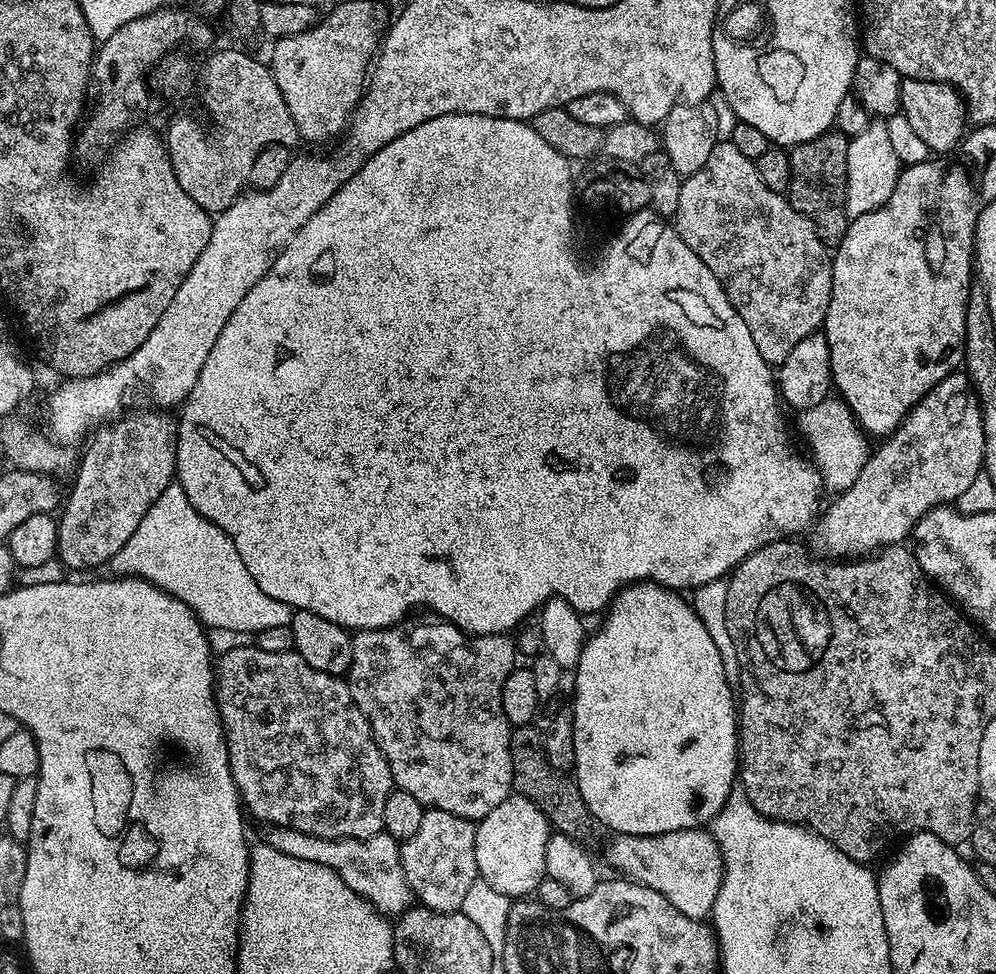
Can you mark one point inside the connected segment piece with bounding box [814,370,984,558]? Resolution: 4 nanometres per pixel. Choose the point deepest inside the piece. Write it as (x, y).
(929, 461)

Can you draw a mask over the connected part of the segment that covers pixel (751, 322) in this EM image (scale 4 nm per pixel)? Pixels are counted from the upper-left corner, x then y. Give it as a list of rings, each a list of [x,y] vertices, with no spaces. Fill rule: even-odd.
[[[717,142],[713,146],[713,152],[706,159],[706,164],[684,180],[682,194],[678,201],[678,210],[674,217],[674,227],[682,238],[682,242],[686,242],[686,246],[690,246],[690,250],[694,250],[694,254],[698,254],[700,261],[708,267],[710,274],[714,274],[714,278],[718,278],[718,282],[728,295],[728,300],[734,306],[734,310],[742,318],[742,322],[746,322],[746,326],[750,330],[750,338],[754,338],[754,346],[758,346],[758,354],[762,354],[762,358],[769,366],[778,366],[782,362],[786,362],[790,350],[794,350],[794,346],[798,346],[798,342],[802,342],[802,338],[806,338],[806,334],[817,331],[823,325],[832,293],[832,256],[829,245],[821,242],[810,221],[798,210],[794,210],[781,193],[770,190],[770,186],[766,186],[766,182],[762,182],[762,178],[758,178],[756,162],[746,158],[746,154],[734,150],[734,146],[730,142]]]

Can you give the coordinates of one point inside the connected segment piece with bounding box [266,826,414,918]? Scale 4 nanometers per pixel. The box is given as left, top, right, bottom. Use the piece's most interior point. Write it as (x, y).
(372, 867)

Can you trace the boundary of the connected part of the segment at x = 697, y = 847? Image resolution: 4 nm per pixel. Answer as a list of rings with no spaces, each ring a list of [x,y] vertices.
[[[687,828],[677,832],[667,832],[664,836],[622,836],[611,837],[604,856],[613,868],[613,873],[627,878],[637,884],[644,884],[650,890],[658,890],[682,914],[695,920],[704,920],[711,913],[716,904],[720,883],[724,877],[724,856],[720,852],[718,842],[713,838],[711,831],[704,828]]]

